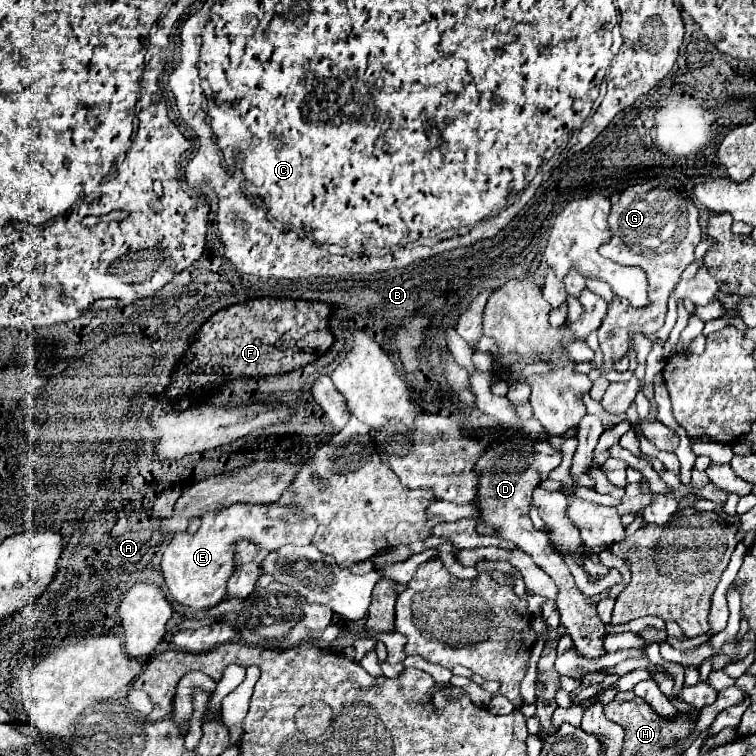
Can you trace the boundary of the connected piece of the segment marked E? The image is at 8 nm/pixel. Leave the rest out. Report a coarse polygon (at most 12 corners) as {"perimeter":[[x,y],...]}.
{"perimeter":[[233,504],[201,516],[163,552],[165,584],[183,606],[227,598],[239,538],[265,550],[311,544],[313,516],[267,518]]}

